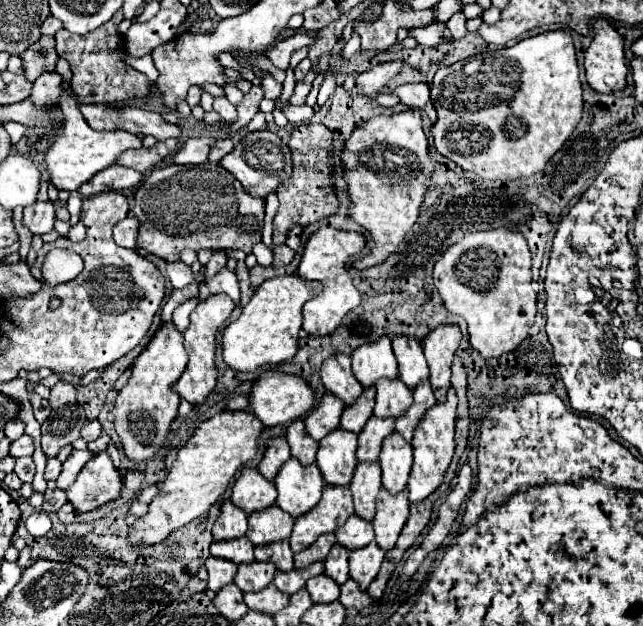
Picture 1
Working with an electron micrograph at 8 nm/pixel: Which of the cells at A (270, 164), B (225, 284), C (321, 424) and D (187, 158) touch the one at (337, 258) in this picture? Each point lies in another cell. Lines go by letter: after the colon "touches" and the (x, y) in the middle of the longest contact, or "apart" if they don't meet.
A: apart
B: apart
C: apart
D: apart

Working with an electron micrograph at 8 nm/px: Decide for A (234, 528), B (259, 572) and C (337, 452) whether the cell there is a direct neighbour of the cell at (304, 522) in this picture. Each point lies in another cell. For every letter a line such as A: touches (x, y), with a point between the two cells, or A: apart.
A: apart
B: apart
C: touches (336, 485)

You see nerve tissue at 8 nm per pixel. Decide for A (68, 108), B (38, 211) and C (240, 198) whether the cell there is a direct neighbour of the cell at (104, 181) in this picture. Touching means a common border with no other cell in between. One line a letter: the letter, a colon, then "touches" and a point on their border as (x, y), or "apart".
A: touches (93, 176)
B: apart
C: touches (139, 183)

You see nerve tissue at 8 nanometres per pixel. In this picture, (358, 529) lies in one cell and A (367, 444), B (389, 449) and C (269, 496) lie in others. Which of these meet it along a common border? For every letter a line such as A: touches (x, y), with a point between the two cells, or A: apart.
A: apart
B: apart
C: apart

